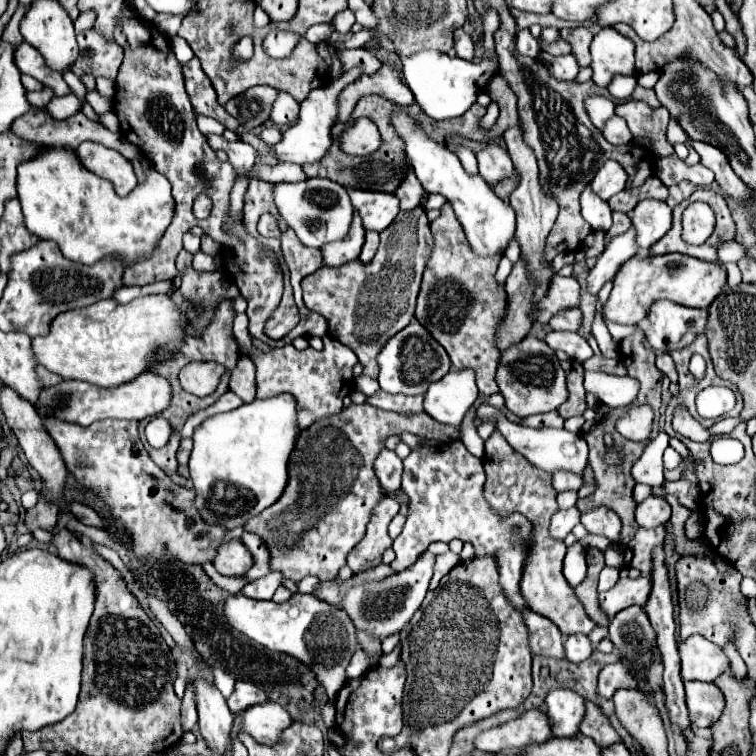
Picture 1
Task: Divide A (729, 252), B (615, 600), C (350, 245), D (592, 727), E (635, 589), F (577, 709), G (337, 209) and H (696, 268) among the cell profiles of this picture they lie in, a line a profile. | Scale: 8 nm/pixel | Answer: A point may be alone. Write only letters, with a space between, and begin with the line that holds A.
A
B E
C
D
F
G
H

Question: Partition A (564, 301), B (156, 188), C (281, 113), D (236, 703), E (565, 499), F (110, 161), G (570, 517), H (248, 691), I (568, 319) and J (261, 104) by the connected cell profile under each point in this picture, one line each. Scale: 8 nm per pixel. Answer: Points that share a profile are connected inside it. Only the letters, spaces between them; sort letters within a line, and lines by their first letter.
A
B
C
D H
E
F
G
I
J

